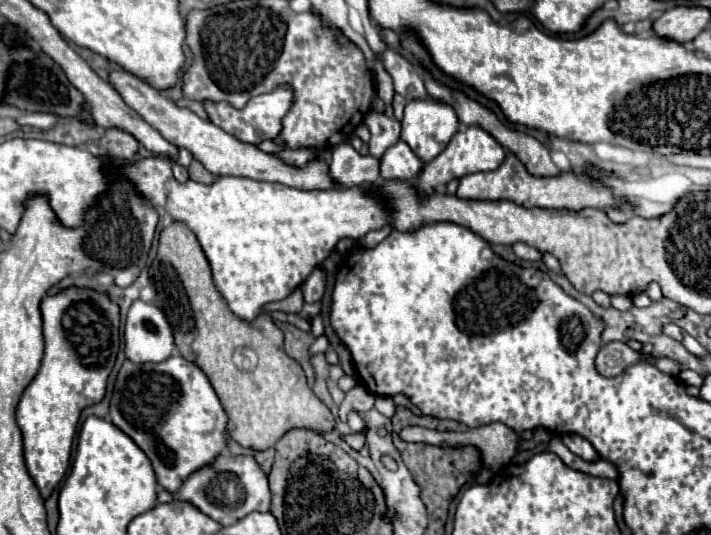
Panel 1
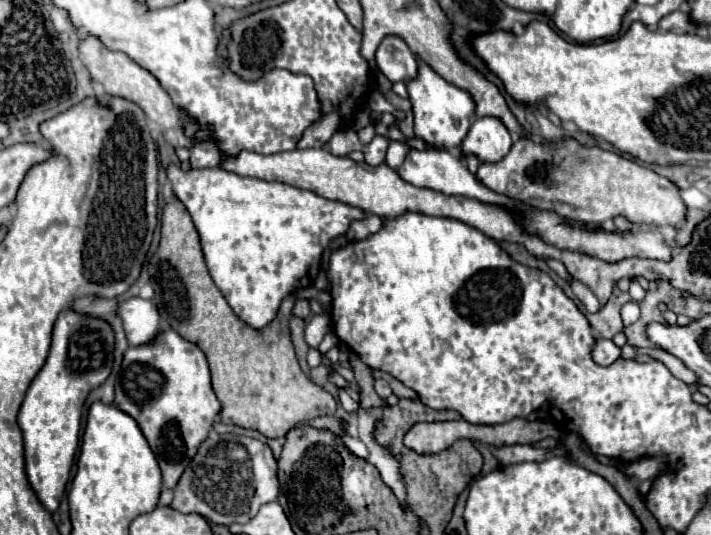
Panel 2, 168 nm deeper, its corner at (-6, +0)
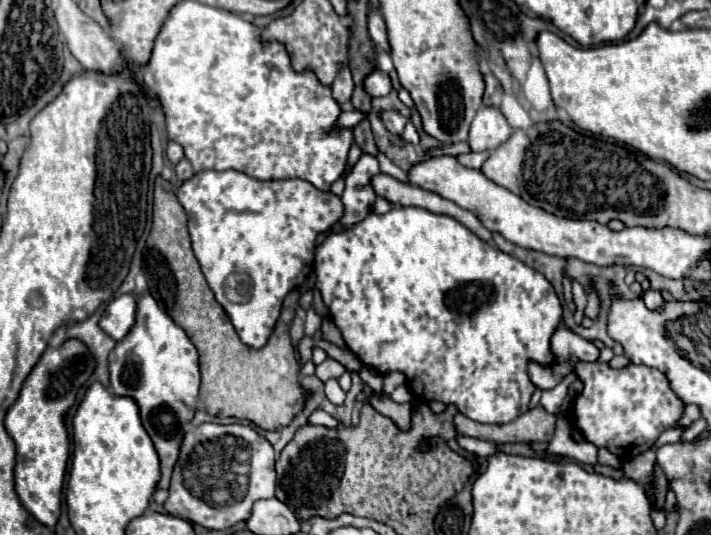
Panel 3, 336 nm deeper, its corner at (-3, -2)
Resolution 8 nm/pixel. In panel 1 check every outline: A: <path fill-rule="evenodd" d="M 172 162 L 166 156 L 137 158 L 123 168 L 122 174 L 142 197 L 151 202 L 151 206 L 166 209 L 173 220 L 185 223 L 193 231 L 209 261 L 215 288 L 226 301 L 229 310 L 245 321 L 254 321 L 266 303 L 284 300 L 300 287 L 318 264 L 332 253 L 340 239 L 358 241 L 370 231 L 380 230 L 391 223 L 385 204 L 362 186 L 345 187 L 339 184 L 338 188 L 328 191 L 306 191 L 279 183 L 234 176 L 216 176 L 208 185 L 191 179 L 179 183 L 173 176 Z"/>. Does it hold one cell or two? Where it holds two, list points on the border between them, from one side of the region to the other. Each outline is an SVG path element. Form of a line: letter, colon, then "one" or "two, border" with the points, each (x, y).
A: one

